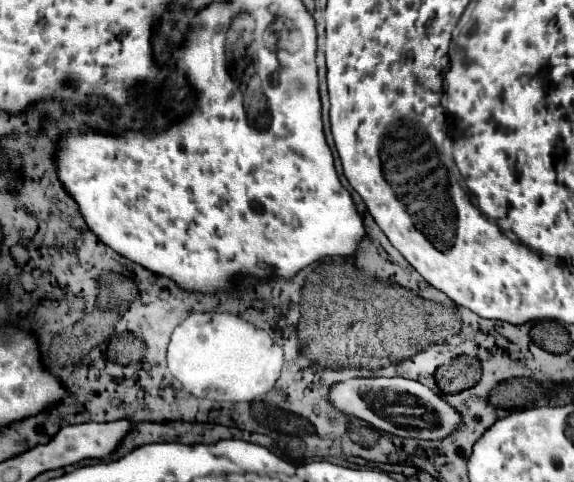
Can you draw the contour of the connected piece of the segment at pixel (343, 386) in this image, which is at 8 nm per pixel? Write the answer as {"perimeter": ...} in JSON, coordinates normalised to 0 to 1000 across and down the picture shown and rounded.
{"perimeter":[[[618,784],[605,793],[587,793],[573,809],[577,838],[601,855],[646,880],[664,896],[678,896],[706,909],[730,913],[772,913],[782,896],[807,884],[803,859],[779,838],[765,817],[751,813],[740,797],[709,784]]]}

